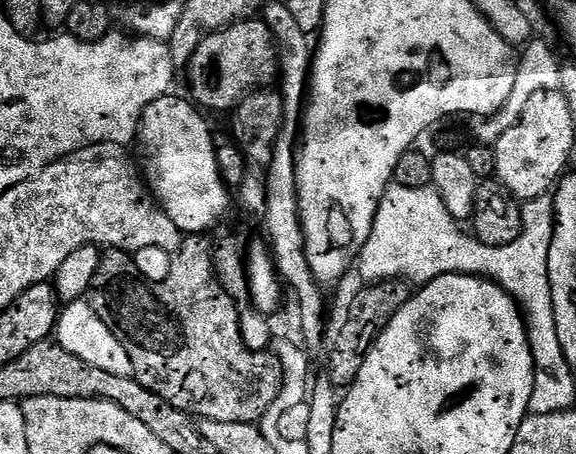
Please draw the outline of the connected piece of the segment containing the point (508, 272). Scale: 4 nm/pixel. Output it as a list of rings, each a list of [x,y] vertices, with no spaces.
[[[391,185],[378,204],[378,212],[374,216],[374,228],[370,232],[370,240],[362,248],[358,259],[358,271],[368,284],[399,280],[405,284],[423,284],[432,282],[438,276],[447,274],[472,274],[475,278],[487,278],[496,282],[509,294],[520,307],[529,323],[554,320],[554,300],[548,279],[548,257],[552,233],[556,223],[556,204],[551,197],[536,198],[532,202],[523,203],[524,231],[511,246],[487,246],[482,244],[471,233],[463,234],[461,223],[456,222],[450,212],[446,212],[446,204],[434,188],[419,190],[418,188],[402,188]]]

